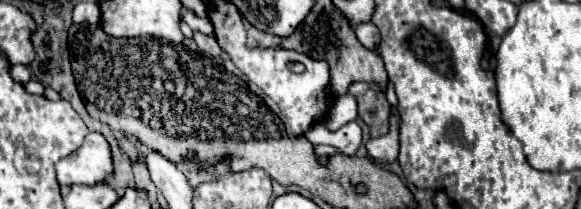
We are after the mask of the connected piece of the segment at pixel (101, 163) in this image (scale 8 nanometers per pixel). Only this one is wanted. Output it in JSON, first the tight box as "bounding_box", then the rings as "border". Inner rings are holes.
{"bounding_box":[55,132,113,186],"border":[[[89,132],[83,144],[55,164],[57,180],[61,186],[87,184],[93,186],[113,172],[111,150],[99,132]]]}

